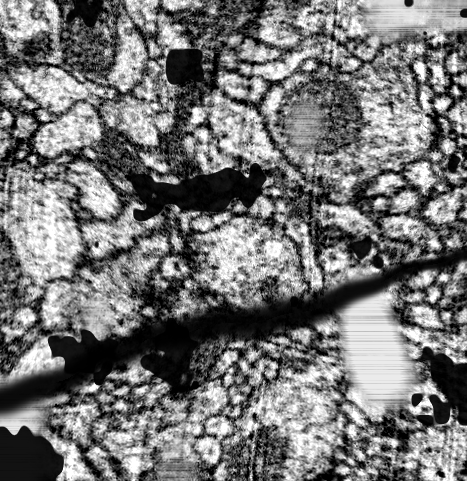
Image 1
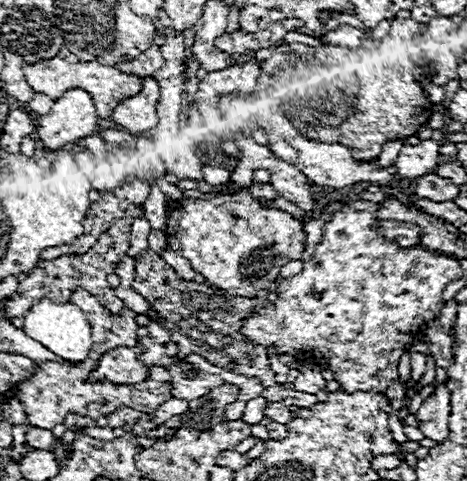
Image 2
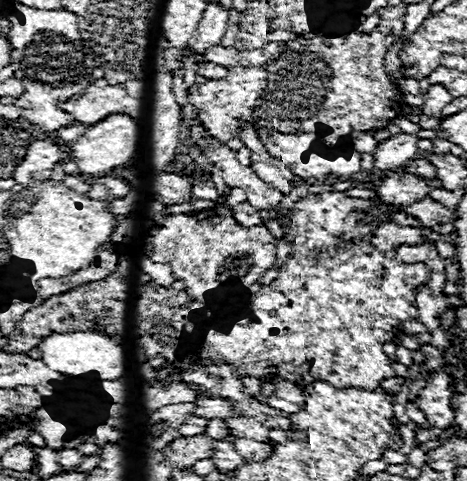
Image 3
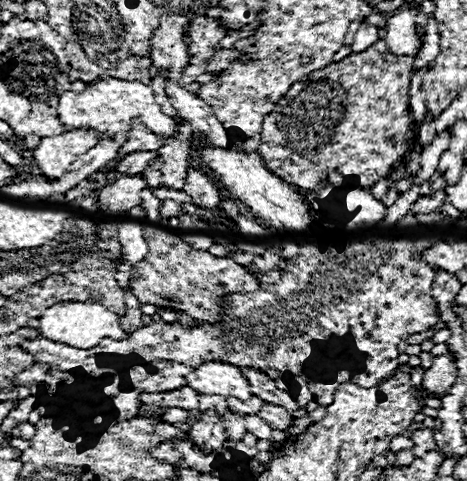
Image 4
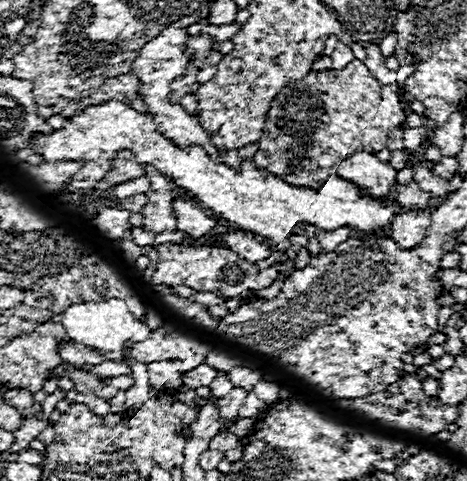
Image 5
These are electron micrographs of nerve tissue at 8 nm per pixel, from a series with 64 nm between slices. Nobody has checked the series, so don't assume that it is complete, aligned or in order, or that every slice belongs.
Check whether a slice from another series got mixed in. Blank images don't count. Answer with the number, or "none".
none

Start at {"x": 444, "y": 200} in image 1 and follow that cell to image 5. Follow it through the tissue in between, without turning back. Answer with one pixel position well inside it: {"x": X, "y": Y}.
{"x": 408, "y": 230}

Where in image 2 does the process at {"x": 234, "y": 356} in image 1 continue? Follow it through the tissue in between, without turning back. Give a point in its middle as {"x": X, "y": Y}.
{"x": 235, "y": 410}

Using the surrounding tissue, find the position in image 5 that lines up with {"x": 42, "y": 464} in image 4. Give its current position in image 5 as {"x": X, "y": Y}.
{"x": 61, "y": 465}

